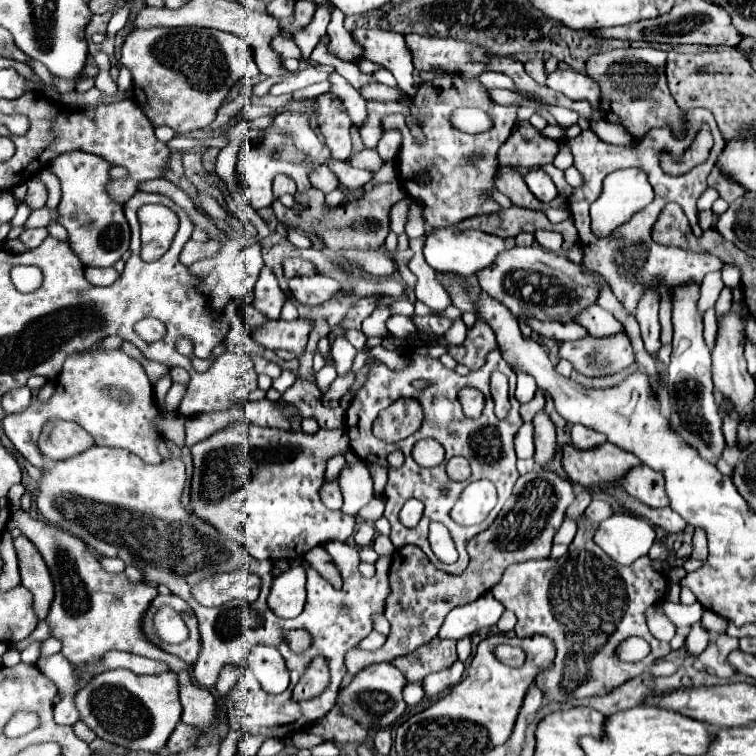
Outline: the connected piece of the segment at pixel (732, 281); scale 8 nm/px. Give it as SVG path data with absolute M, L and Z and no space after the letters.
M726 265L724 271L722 271L722 281L728 289L734 291L740 285L740 271L734 265Z

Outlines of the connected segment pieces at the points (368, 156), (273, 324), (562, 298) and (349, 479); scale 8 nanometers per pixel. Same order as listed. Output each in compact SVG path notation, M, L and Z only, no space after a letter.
M364 149L350 159L350 165L352 167L365 169L372 173L377 172L383 163L384 161L378 155L376 149Z
M266 321L254 329L250 329L252 339L264 349L290 349L296 357L304 351L308 333L312 329L310 321Z
M510 247L496 257L490 269L482 269L476 277L482 291L504 303L516 317L528 315L542 321L572 321L574 315L592 305L598 295L598 283L592 277L584 277L576 263L542 247Z
M364 463L344 467L339 478L340 491L344 497L342 511L348 515L356 515L360 507L374 497L374 487L371 474L364 469Z

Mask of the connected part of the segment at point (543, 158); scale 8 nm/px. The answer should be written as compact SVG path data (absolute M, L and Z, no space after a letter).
M518 123L516 131L510 139L498 149L500 165L508 167L540 167L544 163L552 163L558 153L558 141L544 139L538 129L530 123Z

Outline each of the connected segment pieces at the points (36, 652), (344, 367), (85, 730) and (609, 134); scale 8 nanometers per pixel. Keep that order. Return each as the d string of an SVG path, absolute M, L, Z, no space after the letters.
M33 642L32 645L28 645L24 651L20 652L21 661L27 664L35 664L40 657L41 642Z
M338 335L338 337L332 341L332 359L334 359L334 363L336 363L338 375L344 375L344 373L350 371L354 355L356 355L354 345L352 345L348 339L344 339L342 335Z
M78 721L78 723L74 725L74 733L76 733L76 737L80 737L80 739L86 741L86 743L92 743L92 741L96 739L96 733L94 733L88 725L84 725L82 721Z
M600 119L600 121L596 121L596 123L592 121L590 127L592 127L604 141L608 141L608 143L632 145L632 141L638 141L638 137L632 137L632 135L624 129L624 125L612 125L610 121L604 121L604 119Z

